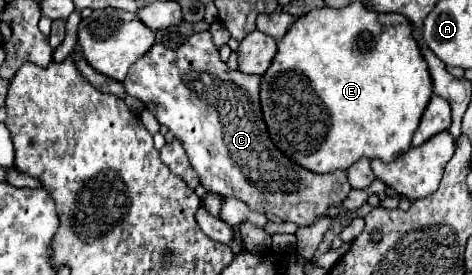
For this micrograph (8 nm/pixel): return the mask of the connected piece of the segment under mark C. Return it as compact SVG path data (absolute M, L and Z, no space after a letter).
M196 32L178 48L166 48L154 44L148 56L142 56L124 80L124 88L130 96L142 100L156 120L182 142L190 166L196 170L200 184L216 194L232 196L248 204L248 208L262 214L276 214L282 220L296 222L298 226L312 226L318 218L328 216L330 208L340 208L350 194L350 184L344 170L330 174L316 174L290 160L272 140L260 106L260 76L230 70L222 62L218 48L212 42L210 32Z

